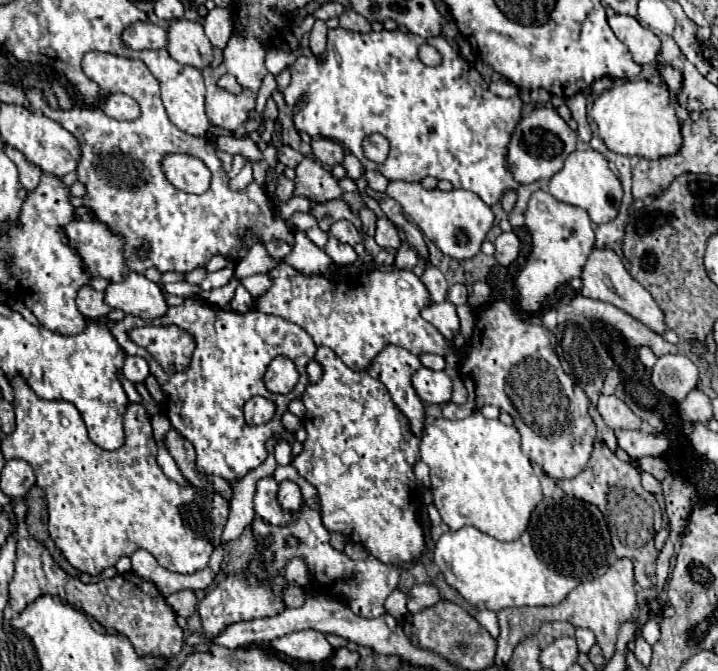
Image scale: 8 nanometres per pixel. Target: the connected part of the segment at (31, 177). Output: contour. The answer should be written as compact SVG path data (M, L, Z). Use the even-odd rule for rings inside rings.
M6 148L6 154L16 162L18 172L20 172L20 182L26 188L26 192L34 192L38 182L40 182L40 168L36 168L34 164L28 164L28 160L24 160L24 156L20 152L16 152L14 148Z

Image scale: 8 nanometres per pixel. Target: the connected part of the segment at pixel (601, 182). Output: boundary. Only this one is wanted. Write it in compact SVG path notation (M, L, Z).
M586 148L586 150L574 150L566 158L564 168L550 178L550 194L560 202L584 208L594 224L606 224L614 220L618 214L622 202L622 184L618 176L610 170L608 160L600 152Z

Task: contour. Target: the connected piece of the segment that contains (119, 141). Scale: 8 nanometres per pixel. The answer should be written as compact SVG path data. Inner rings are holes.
M88 52L82 68L94 82L106 88L106 92L124 92L132 96L140 104L142 116L132 122L118 122L108 118L96 106L74 106L68 112L52 110L36 88L26 90L26 96L34 110L40 110L44 116L64 124L64 128L76 136L80 144L80 162L76 174L86 186L86 196L82 198L84 206L94 212L96 220L106 224L124 240L124 258L128 270L146 272L148 268L156 268L160 274L184 274L204 266L216 254L238 262L252 246L252 236L258 236L262 242L282 240L294 246L292 228L286 224L286 220L276 216L274 204L266 194L264 180L268 164L264 160L252 164L254 182L244 194L230 190L228 180L234 178L244 166L240 156L232 158L232 170L230 174L224 174L216 148L208 142L208 138L190 136L174 126L166 116L158 80L142 60L120 60L116 54ZM164 154L188 154L200 158L212 172L210 188L200 196L184 194L182 190L174 188L162 172ZM144 244L148 244L150 254L146 260L140 260L136 256L136 248Z

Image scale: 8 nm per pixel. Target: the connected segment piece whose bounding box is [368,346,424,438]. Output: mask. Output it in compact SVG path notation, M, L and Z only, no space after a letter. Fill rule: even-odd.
M386 346L372 362L368 374L380 378L380 382L388 388L396 408L408 418L414 436L422 438L424 404L412 386L412 376L418 368L422 368L422 362L416 354L410 354L400 346Z

